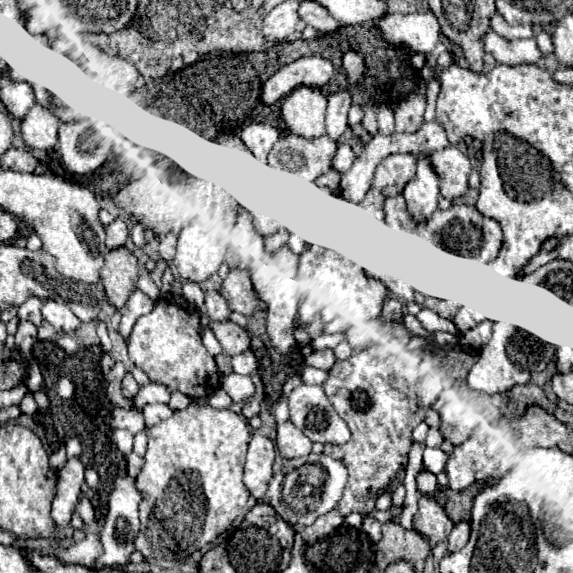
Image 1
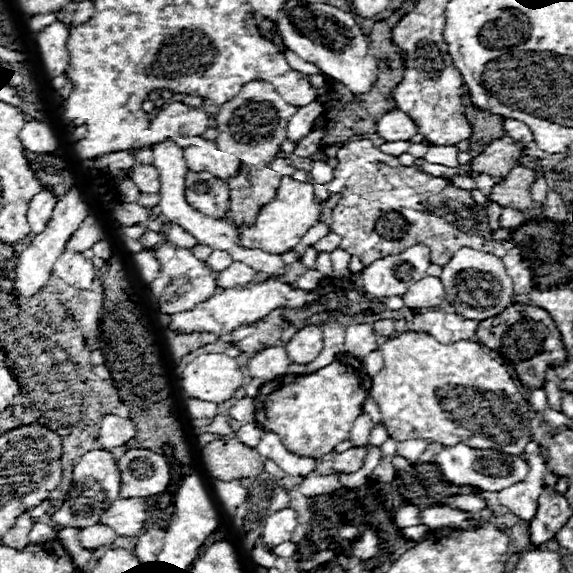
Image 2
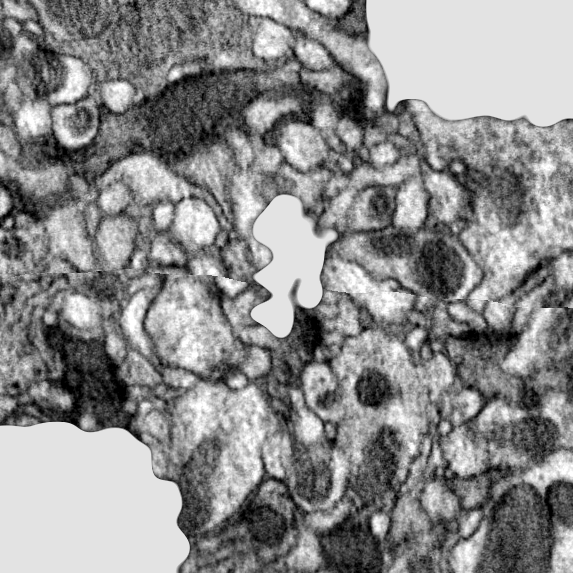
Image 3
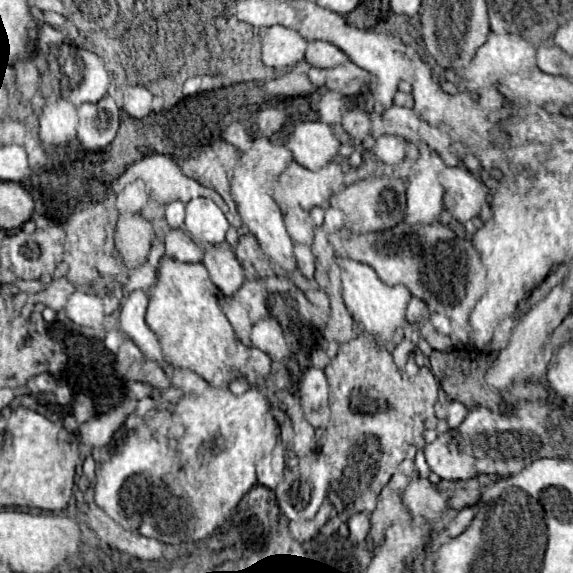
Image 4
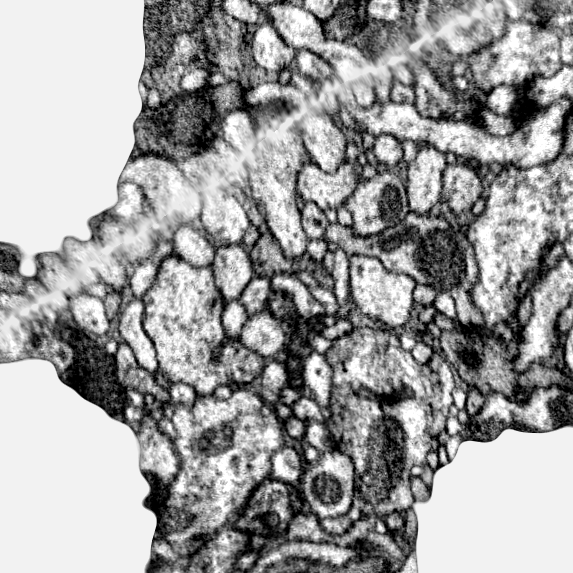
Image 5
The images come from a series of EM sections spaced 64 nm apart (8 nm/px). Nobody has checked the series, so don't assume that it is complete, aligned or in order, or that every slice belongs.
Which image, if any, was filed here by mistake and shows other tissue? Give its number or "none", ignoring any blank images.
none

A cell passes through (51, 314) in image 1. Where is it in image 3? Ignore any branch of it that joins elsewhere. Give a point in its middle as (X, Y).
(78, 310)

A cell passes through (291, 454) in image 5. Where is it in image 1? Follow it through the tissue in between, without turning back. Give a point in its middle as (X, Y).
(258, 468)

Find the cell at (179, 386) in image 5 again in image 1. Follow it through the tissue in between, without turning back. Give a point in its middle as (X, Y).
(152, 393)

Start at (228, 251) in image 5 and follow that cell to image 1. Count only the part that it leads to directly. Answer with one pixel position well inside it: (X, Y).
(216, 307)

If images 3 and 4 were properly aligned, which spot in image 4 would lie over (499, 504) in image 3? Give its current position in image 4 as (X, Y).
(489, 505)

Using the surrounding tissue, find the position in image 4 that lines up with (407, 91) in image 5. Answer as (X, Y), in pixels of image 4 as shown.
(407, 96)

